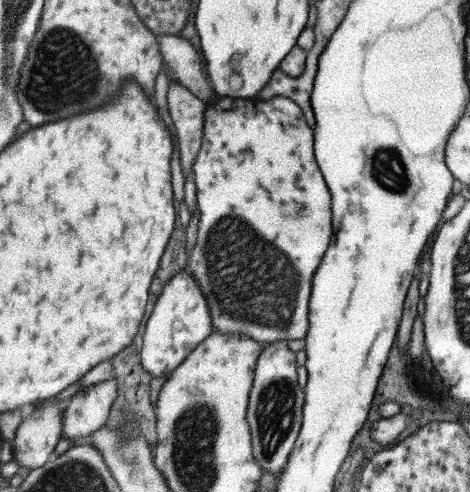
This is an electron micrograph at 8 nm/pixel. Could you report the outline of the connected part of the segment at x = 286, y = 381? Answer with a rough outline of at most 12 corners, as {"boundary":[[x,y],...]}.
{"boundary":[[277,339],[255,362],[251,452],[278,473],[302,420],[295,353]]}

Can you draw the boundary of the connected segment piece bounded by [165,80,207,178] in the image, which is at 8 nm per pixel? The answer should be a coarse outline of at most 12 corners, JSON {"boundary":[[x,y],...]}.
{"boundary":[[175,80],[165,100],[175,127],[181,170],[200,148],[204,110]]}

